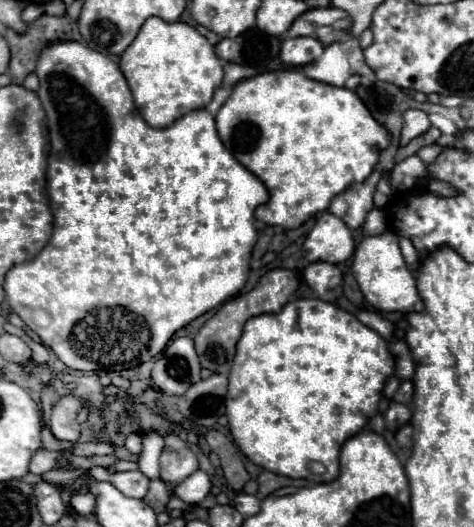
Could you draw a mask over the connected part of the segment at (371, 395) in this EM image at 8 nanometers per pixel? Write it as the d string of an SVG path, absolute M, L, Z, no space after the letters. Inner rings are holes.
M296 299L286 303L280 313L258 315L244 325L242 337L236 343L236 359L230 369L226 395L230 433L240 451L268 471L316 483L334 481L344 441L366 429L366 423L378 411L382 389L392 373L394 357L390 355L388 341L360 323L356 315L320 299ZM312 463L322 463L324 473L312 473Z

